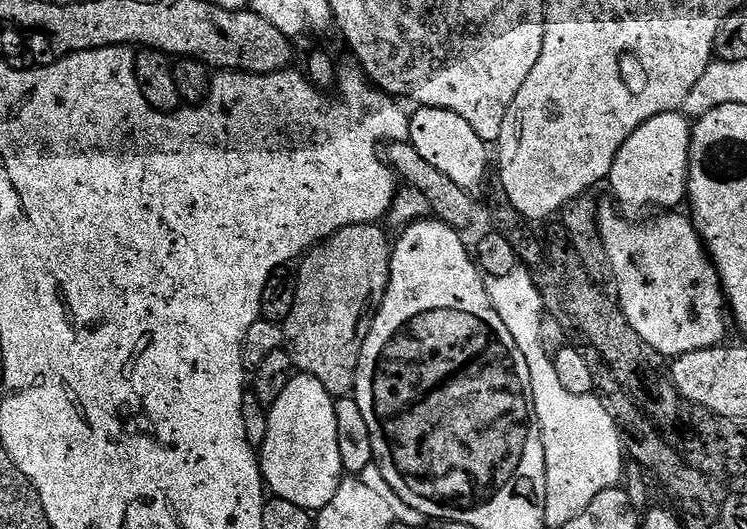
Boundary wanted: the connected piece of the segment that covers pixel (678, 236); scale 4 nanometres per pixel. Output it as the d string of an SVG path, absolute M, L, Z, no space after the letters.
M601 203L598 208L598 230L602 234L602 246L606 246L606 258L612 271L611 283L616 283L615 299L620 305L626 322L630 322L630 326L634 326L634 334L638 334L638 338L642 338L642 342L646 342L646 346L650 346L659 356L665 358L675 358L703 348L721 347L727 341L724 339L728 336L728 324L730 328L730 312L726 307L726 297L724 295L724 287L720 284L720 275L717 274L716 267L712 265L708 249L704 247L704 241L697 234L695 224L692 223L687 215L679 216L681 213L676 210L668 210L663 214L653 215L656 217L653 220L646 221L645 224L635 224L634 221L627 220L623 216L623 214L625 215L623 211L620 212L615 212L610 205Z

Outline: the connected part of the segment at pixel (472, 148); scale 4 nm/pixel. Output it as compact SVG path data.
M417 107L411 113L408 121L408 140L438 170L438 174L446 174L450 182L457 186L462 186L462 190L473 194L484 184L484 179L488 176L488 152L489 145L485 144L478 134L474 134L470 122L462 118L459 114L454 114L450 110L441 108L421 108Z

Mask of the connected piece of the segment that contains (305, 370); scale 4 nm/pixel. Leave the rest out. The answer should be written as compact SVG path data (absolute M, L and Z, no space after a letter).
M379 223L351 224L338 230L327 240L315 245L299 261L300 273L294 276L294 310L290 310L290 318L286 318L282 325L284 348L290 354L293 369L297 373L318 378L318 382L322 382L322 386L326 386L334 398L348 398L355 393L362 346L370 334L372 319L382 306L390 282L394 244L391 239L388 241L387 234L380 227Z

